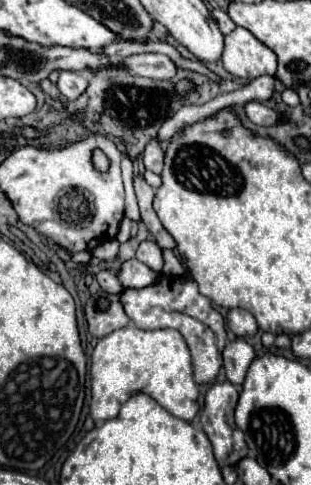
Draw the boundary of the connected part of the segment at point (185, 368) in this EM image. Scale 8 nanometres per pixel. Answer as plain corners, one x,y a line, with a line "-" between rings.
125,326
101,338
91,356
91,418
111,420
129,396
143,392
157,400
173,416
191,422
199,412
199,390
193,380
191,354
177,330
139,330

